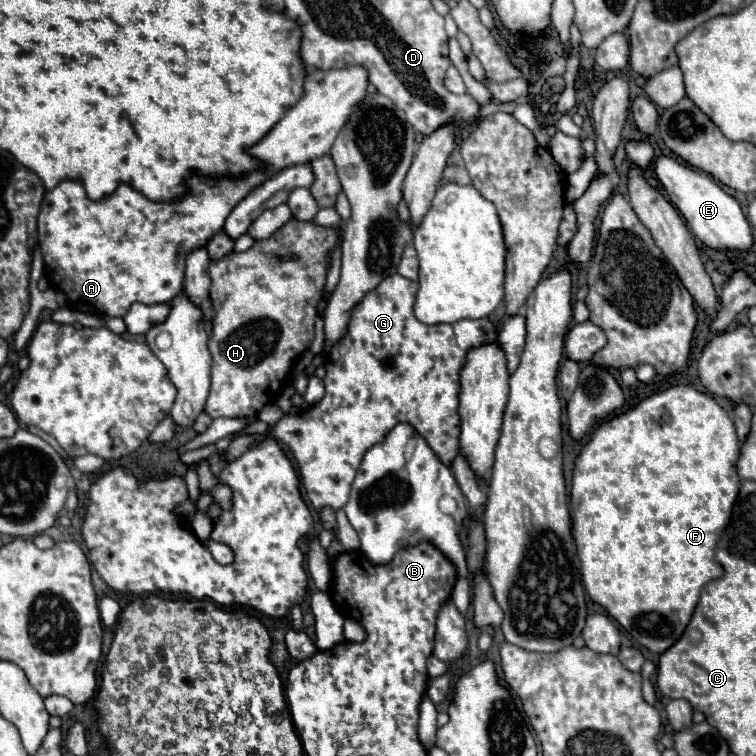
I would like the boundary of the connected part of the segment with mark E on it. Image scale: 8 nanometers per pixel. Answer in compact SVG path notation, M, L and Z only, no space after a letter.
M659 156L653 164L653 170L663 184L669 202L681 212L681 216L687 220L689 230L709 248L713 250L749 250L753 246L753 228L747 222L739 202L727 194L709 174L691 170L689 166L669 158Z

